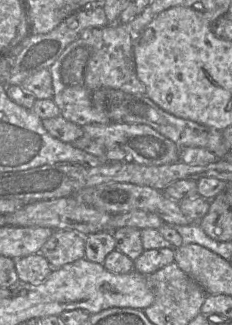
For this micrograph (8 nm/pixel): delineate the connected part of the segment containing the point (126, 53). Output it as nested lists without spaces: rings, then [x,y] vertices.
[[[120,23],[92,29],[69,44],[49,68],[54,90],[52,100],[58,106],[60,116],[80,127],[92,123],[110,124],[109,117],[92,102],[95,90],[106,87],[145,95],[145,86],[136,74],[133,44],[134,35]]]

